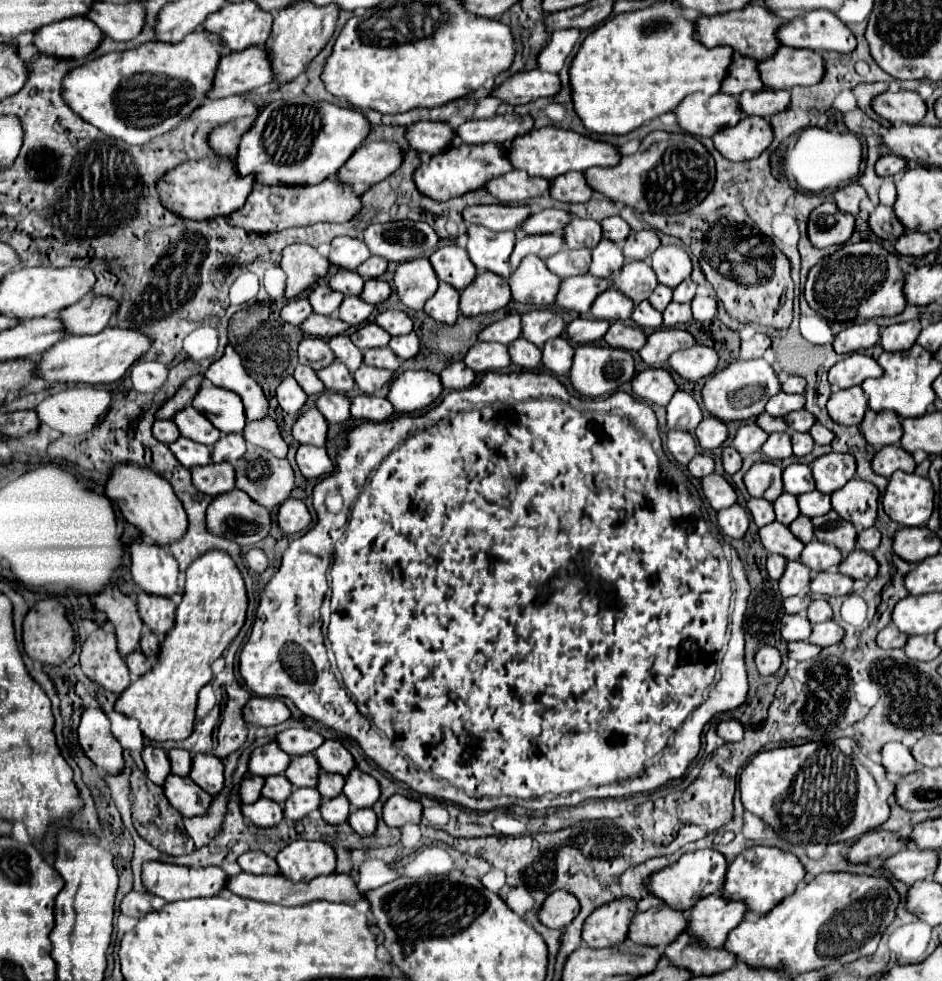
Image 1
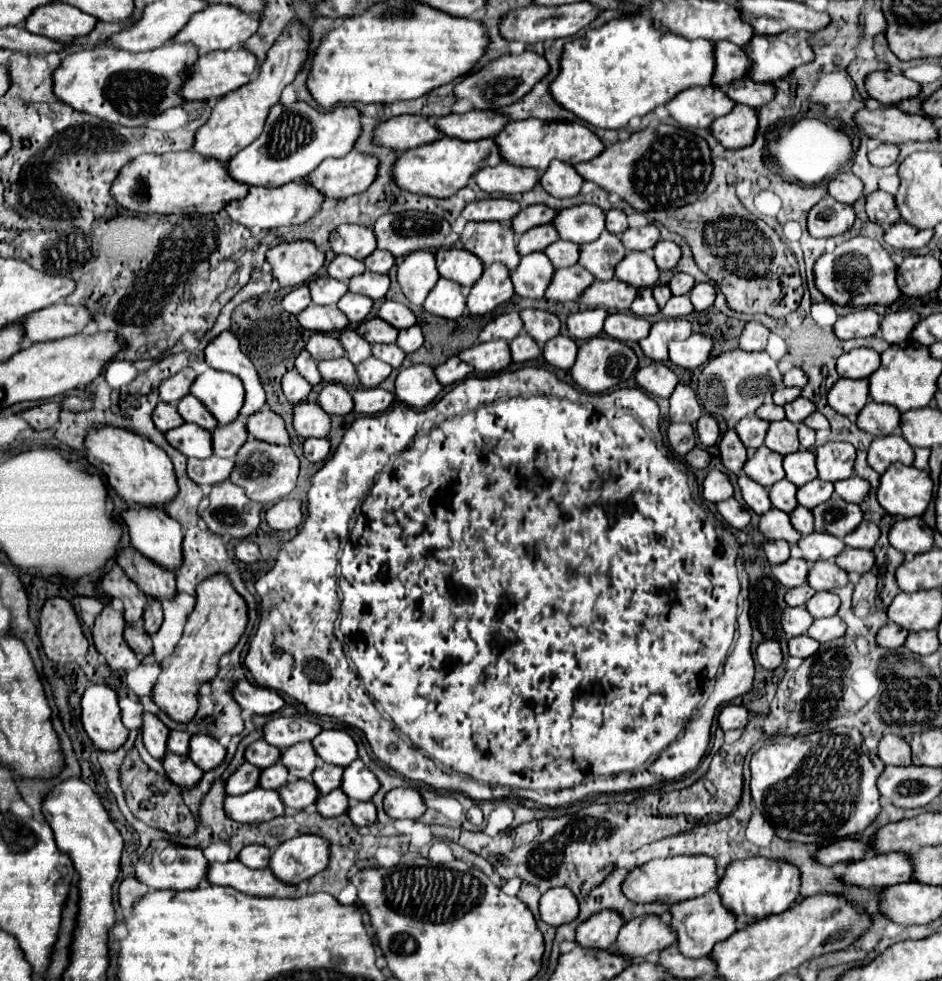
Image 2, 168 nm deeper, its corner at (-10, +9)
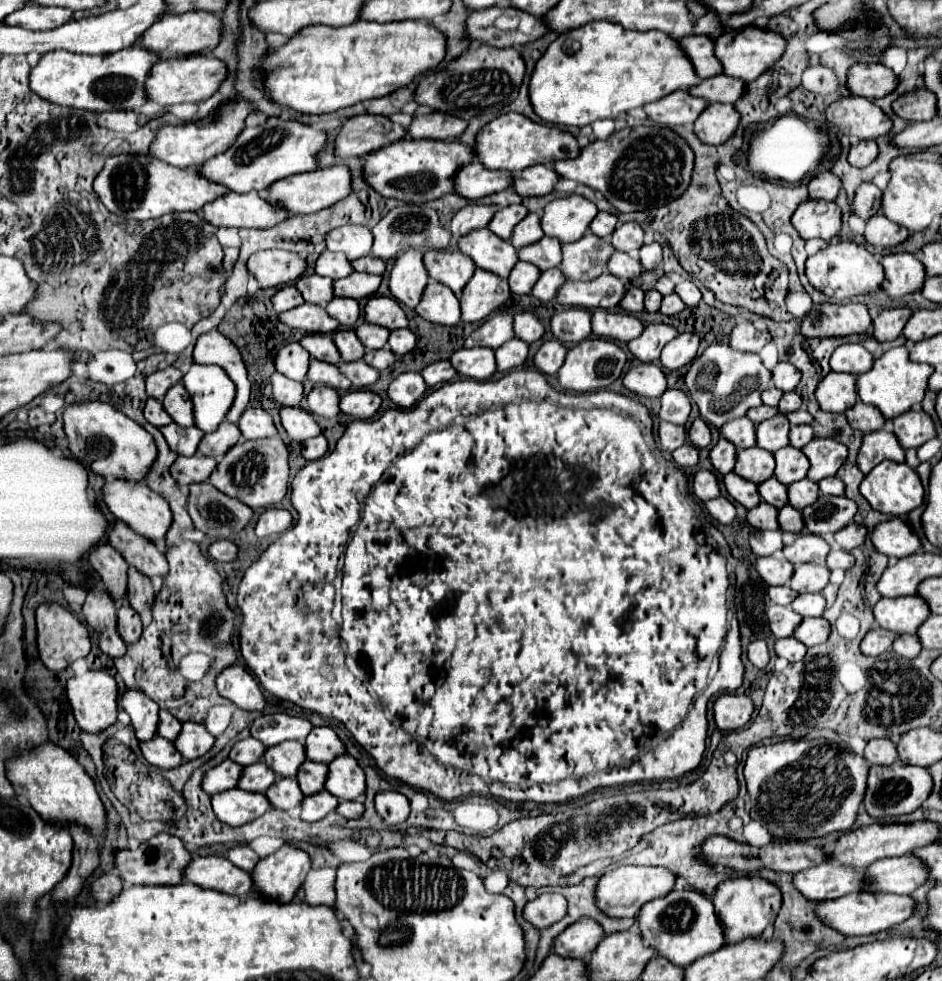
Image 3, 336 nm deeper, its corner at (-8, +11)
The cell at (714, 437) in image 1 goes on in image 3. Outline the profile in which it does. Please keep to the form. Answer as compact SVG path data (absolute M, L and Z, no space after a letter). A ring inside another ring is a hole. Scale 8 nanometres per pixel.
M698 417L698 419L694 419L692 427L688 429L688 437L690 437L690 441L692 441L694 447L704 449L704 447L710 445L710 427L706 425L706 421L702 421Z

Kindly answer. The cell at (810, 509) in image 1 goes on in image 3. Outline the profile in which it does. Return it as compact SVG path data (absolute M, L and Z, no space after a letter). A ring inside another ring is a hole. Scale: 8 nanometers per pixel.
M802 479L788 487L788 503L794 509L804 509L818 499L818 485L810 479Z

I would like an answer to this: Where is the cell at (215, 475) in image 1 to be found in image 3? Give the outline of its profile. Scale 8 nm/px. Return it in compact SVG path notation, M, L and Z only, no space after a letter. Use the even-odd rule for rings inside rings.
M194 455L194 457L176 457L170 467L170 475L180 485L192 485L208 481L210 473L216 469L216 461L212 457Z

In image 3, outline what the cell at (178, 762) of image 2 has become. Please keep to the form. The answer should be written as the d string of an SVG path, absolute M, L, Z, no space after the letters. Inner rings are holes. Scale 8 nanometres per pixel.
M154 735L150 741L140 741L140 751L144 759L160 769L174 769L182 763L182 755L178 755L172 741Z

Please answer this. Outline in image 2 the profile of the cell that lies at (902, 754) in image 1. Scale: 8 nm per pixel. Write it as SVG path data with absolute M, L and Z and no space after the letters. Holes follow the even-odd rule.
M884 735L878 745L878 757L886 766L912 765L912 749L908 747L908 741L900 735Z

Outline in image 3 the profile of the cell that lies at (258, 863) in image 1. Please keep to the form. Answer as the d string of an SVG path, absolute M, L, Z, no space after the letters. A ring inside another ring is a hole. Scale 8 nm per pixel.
M236 845L228 851L228 861L242 871L252 871L254 865L258 863L258 859L260 857L248 845Z

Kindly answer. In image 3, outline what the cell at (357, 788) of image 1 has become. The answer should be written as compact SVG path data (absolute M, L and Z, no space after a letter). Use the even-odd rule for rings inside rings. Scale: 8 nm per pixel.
M344 753L328 765L326 791L330 791L340 801L352 801L366 791L364 771L352 755Z

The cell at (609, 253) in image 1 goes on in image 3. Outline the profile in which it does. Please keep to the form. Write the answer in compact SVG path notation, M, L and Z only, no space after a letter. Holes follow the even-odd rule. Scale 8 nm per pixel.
M586 233L582 239L562 245L560 269L570 281L590 281L604 271L612 253L610 237L600 239Z

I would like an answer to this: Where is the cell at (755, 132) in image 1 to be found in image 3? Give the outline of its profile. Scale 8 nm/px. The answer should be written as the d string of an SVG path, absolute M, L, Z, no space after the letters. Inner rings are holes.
M710 103L694 123L694 133L702 143L722 145L738 127L738 111L734 105Z

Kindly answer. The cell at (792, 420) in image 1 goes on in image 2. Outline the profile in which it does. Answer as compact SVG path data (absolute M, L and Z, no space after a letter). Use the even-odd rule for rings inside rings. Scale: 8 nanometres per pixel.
M798 397L796 401L784 405L786 409L786 419L792 421L794 425L802 423L808 415L812 415L816 411L816 405L810 401L810 399L804 399L804 397Z

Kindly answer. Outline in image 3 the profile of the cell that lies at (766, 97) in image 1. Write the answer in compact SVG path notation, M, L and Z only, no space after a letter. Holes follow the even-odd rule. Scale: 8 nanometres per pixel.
M714 75L708 79L702 79L700 85L694 85L694 89L688 89L694 97L700 97L704 101L718 101L718 103L736 103L746 91L746 83L742 83L736 77L728 75Z

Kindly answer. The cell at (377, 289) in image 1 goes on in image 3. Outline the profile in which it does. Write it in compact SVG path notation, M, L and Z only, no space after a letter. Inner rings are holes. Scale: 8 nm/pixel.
M352 273L344 279L334 281L334 295L336 297L350 297L350 299L362 299L368 295L374 295L380 285L378 275L370 273Z

